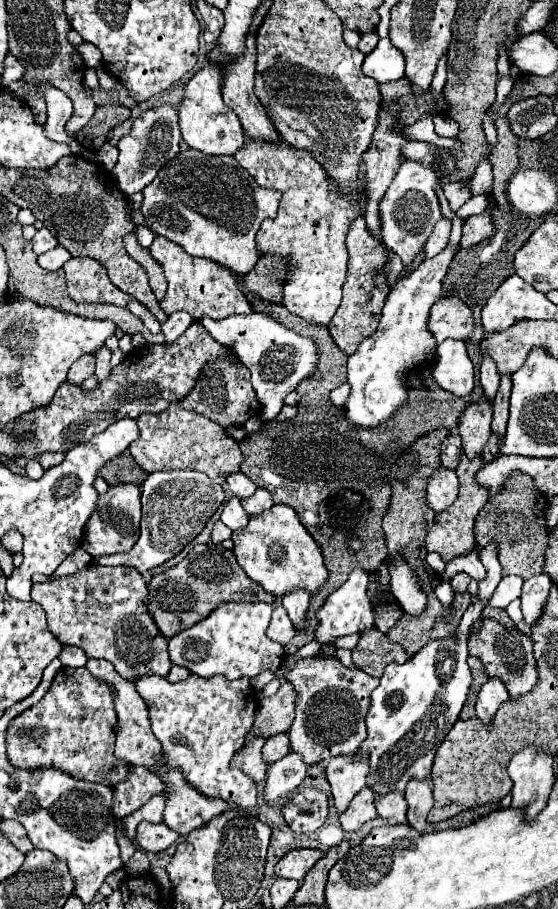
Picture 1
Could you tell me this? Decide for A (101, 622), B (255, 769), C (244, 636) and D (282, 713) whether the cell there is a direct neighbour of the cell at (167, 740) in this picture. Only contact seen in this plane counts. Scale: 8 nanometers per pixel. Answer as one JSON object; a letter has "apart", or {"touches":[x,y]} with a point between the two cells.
{"A":{"touches":[150,674]},"B":{"touches":[240,768]},"C":{"touches":[219,674]},"D":{"touches":[254,719]}}

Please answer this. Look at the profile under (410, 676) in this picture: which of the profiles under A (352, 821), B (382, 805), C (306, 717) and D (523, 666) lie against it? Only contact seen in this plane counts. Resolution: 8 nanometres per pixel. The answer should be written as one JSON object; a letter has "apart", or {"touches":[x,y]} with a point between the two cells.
{"A":{"touches":[372,789]},"B":{"touches":[390,791]},"C":{"touches":[366,715]},"D":{"touches":[467,646]}}

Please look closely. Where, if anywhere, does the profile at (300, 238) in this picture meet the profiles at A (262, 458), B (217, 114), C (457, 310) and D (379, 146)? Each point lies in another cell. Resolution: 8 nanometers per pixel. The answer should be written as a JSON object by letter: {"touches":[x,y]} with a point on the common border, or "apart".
{"A":{"touches":[302,317]},"B":{"touches":[240,148]},"C":"apart","D":{"touches":[365,191]}}

